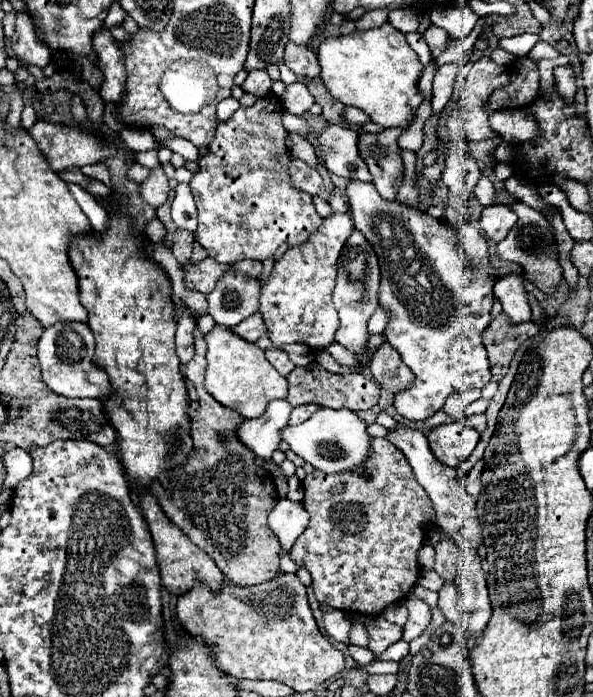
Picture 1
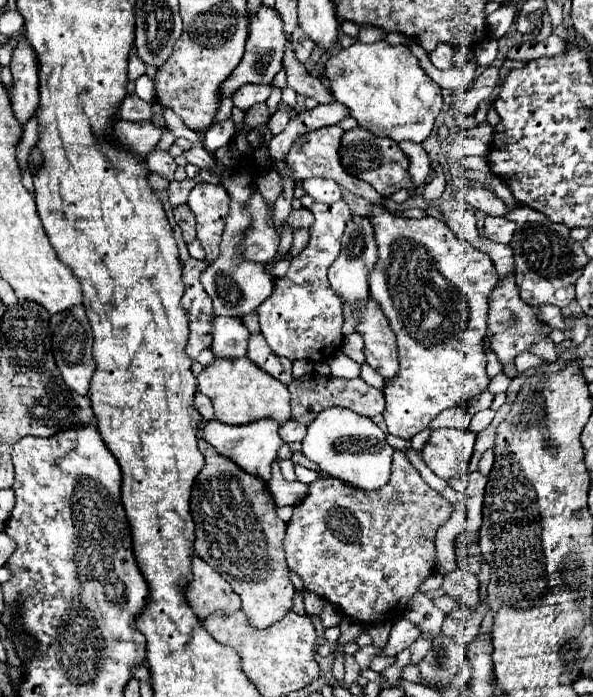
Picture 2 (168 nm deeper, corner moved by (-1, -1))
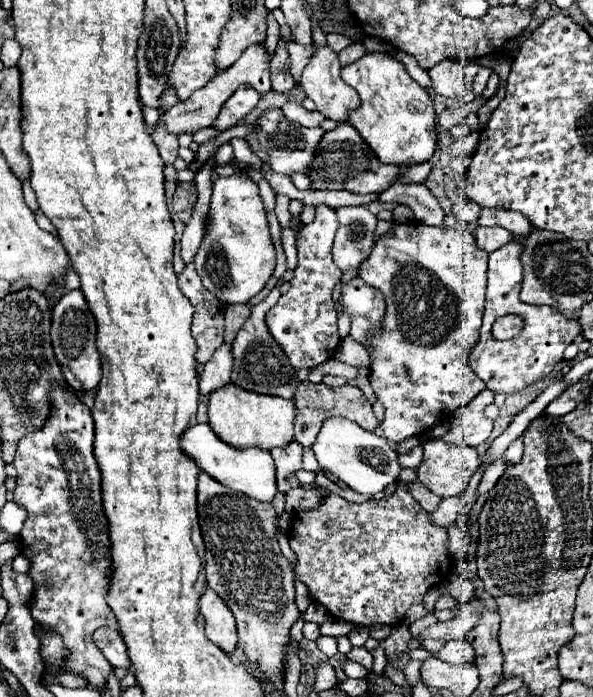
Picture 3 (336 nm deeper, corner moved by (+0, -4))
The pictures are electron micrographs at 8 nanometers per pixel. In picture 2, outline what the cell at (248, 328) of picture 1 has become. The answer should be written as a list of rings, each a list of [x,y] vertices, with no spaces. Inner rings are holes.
[[[214,317],[214,341],[212,341],[212,353],[214,359],[238,359],[246,355],[248,347],[248,329],[242,325],[242,321],[232,317]]]

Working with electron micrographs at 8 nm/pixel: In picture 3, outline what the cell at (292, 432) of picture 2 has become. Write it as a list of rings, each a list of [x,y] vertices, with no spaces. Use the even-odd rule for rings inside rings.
[[[291,440],[289,444],[281,448],[273,448],[271,452],[275,466],[277,466],[277,488],[283,494],[299,486],[295,472],[301,468],[301,452],[303,452],[303,446],[297,444],[297,440]]]

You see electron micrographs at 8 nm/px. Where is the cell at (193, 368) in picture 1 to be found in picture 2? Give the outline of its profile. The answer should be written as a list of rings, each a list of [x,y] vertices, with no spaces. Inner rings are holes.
[[[198,439],[198,449],[206,463],[192,489],[196,555],[208,561],[208,565],[230,583],[234,593],[240,595],[242,611],[250,625],[254,625],[254,629],[266,629],[292,611],[294,585],[288,577],[290,569],[282,547],[286,523],[276,517],[276,503],[272,495],[268,495],[264,481],[238,469],[238,465],[216,453],[204,439]]]

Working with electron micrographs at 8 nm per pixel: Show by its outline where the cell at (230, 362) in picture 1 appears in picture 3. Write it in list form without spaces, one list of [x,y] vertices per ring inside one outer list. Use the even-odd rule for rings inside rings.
[[[225,384],[217,392],[209,394],[209,426],[217,436],[221,436],[221,440],[237,448],[259,446],[271,450],[275,446],[287,444],[289,440],[293,440],[293,418],[295,418],[293,400],[281,396],[255,394],[235,384]]]

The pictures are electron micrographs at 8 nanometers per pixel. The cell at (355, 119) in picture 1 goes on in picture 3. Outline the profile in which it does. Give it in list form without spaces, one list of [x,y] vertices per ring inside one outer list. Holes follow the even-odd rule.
[[[287,102],[281,110],[289,122],[295,122],[299,126],[321,126],[321,122],[325,120],[325,116],[321,112],[317,112],[317,110],[309,112],[301,104],[293,104],[293,102]]]

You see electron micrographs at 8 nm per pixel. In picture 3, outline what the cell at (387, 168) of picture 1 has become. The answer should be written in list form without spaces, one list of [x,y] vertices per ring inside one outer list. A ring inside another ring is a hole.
[[[341,122],[335,130],[325,132],[325,136],[321,138],[309,178],[313,182],[313,188],[321,190],[329,188],[329,190],[349,190],[357,194],[379,194],[399,180],[399,166],[383,164],[373,154],[369,144],[361,138],[361,134],[349,122]]]

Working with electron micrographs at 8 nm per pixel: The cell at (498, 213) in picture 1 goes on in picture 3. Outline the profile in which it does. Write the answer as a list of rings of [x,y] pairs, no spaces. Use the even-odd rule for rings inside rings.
[[[479,226],[473,236],[475,236],[475,240],[477,240],[477,246],[483,248],[485,252],[495,252],[497,248],[509,244],[509,242],[515,238],[509,230],[497,228],[497,226],[493,226],[493,228]]]

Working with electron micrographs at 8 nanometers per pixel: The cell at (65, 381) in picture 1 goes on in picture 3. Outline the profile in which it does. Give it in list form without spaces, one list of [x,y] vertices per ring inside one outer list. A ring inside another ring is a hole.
[[[81,290],[67,292],[53,308],[51,340],[53,340],[55,358],[77,376],[77,380],[83,384],[85,392],[93,392],[101,378],[101,358],[99,358],[97,346],[95,346],[95,332],[97,332],[97,326],[95,326],[93,314],[89,312],[89,308],[85,304]]]

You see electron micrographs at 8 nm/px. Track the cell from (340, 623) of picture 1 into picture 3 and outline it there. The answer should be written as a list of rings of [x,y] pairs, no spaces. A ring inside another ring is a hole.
[[[319,636],[317,638],[317,646],[319,650],[325,654],[325,656],[335,656],[337,654],[337,640],[331,638],[331,636]]]

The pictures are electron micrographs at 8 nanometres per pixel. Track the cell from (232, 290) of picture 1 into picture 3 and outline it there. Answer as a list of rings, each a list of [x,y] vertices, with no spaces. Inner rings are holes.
[[[233,174],[233,176],[217,176],[217,180],[213,182],[213,194],[211,194],[211,226],[205,232],[203,244],[197,252],[195,258],[195,268],[197,274],[203,282],[203,286],[213,292],[223,304],[241,304],[241,302],[249,302],[253,296],[257,296],[265,284],[269,282],[273,270],[275,270],[275,248],[271,242],[271,234],[269,234],[269,226],[267,226],[267,218],[265,218],[265,208],[259,196],[259,188],[257,184],[245,174]]]

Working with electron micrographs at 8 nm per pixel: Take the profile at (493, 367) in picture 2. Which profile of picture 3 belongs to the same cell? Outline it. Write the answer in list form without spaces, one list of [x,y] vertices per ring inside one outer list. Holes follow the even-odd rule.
[[[486,388],[467,406],[455,410],[451,428],[443,438],[459,446],[479,446],[481,442],[485,442],[493,429],[493,421],[484,415],[484,408],[491,401],[494,401],[494,393]],[[471,426],[477,426],[477,428],[471,428]]]

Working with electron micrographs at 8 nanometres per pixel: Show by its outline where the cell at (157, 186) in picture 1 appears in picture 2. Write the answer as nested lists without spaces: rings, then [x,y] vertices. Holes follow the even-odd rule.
[[[152,149],[148,155],[146,155],[146,161],[152,169],[152,173],[158,173],[158,175],[164,175],[168,177],[170,181],[174,179],[174,171],[176,171],[176,161],[174,157],[168,153],[168,151],[160,151],[160,149]]]

